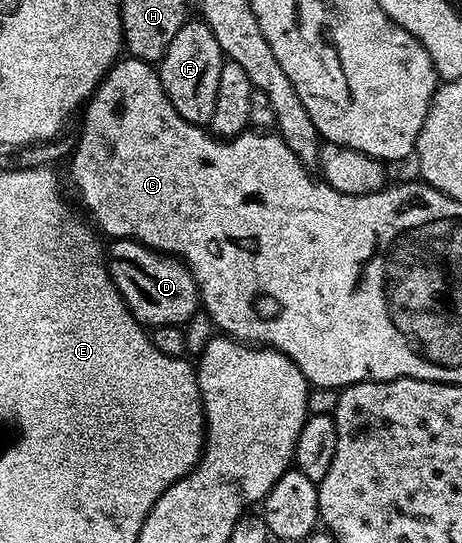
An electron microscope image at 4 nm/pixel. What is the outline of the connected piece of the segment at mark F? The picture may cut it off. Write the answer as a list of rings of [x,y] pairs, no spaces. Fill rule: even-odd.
[[[202,19],[185,20],[184,26],[170,39],[166,55],[158,62],[160,82],[164,94],[170,99],[174,111],[191,125],[207,126],[214,115],[214,103],[218,99],[218,75],[226,60],[224,52],[214,39],[214,31]]]

